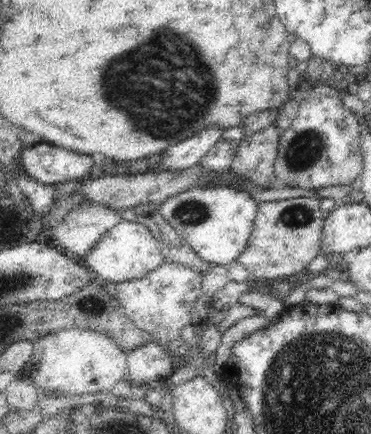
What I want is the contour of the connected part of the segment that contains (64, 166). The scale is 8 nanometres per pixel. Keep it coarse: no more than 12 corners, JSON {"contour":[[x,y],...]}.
{"contour":[[49,143],[25,146],[19,163],[44,185],[79,181],[95,163]]}

